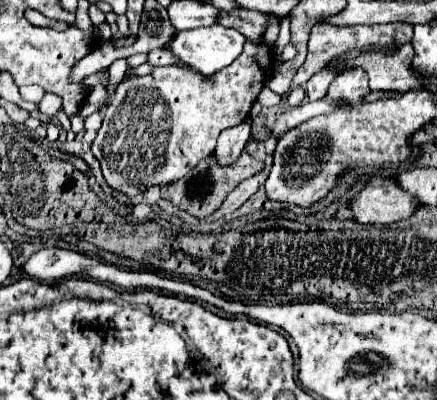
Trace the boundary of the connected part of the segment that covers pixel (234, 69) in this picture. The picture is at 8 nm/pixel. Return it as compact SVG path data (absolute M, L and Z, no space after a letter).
M247 40L241 56L233 64L211 76L209 80L205 80L203 74L191 68L163 66L155 68L153 74L149 76L135 76L131 80L121 82L115 90L113 102L105 110L105 118L97 132L97 138L93 140L93 156L101 162L105 182L113 190L123 192L125 196L137 196L137 190L145 192L151 186L161 184L167 186L183 178L197 162L213 154L221 130L237 126L245 118L249 118L257 94L273 76L271 64L273 64L271 48L263 40L259 42Z

